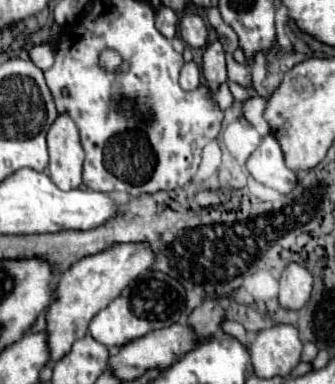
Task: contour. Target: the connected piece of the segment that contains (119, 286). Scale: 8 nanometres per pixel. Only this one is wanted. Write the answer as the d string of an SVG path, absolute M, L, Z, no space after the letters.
M124 243L114 245L98 255L84 257L66 269L54 283L54 301L46 309L46 339L50 361L60 361L72 347L76 339L82 339L88 333L90 319L104 309L112 299L116 299L122 289L134 281L138 275L150 269L154 255L146 243Z

